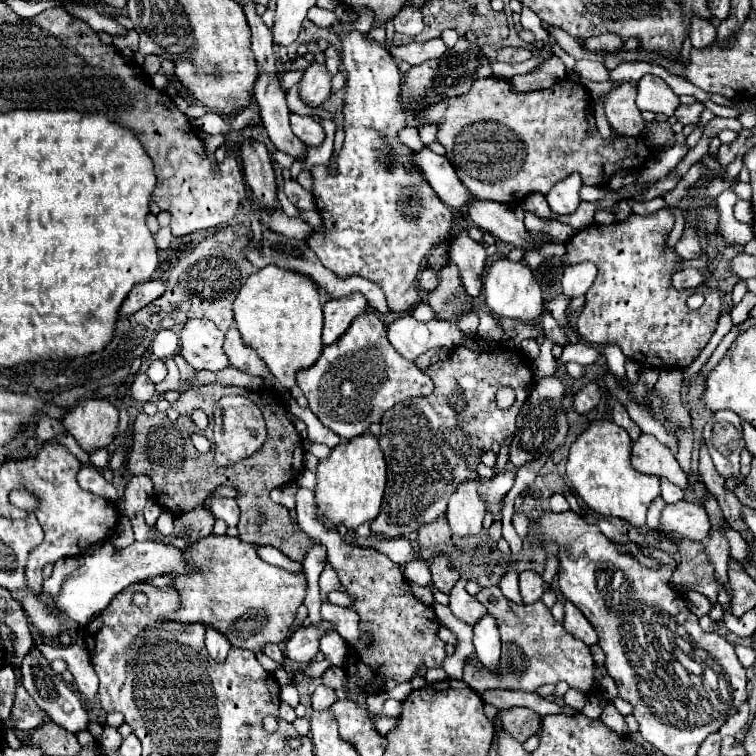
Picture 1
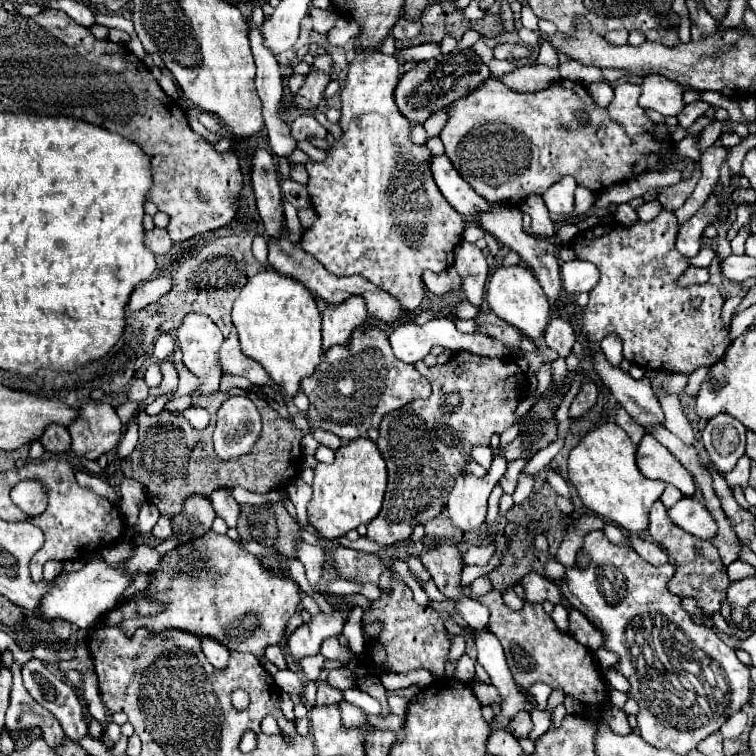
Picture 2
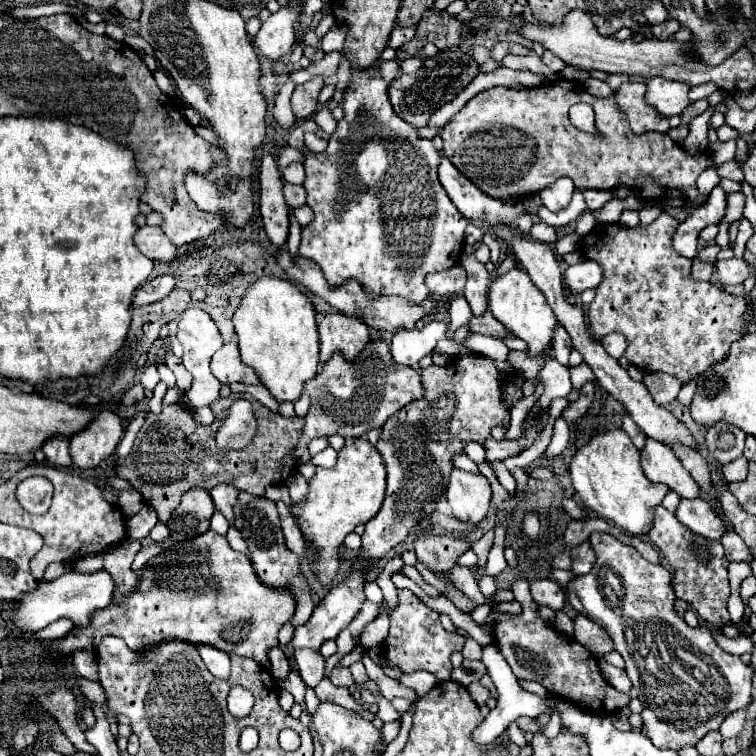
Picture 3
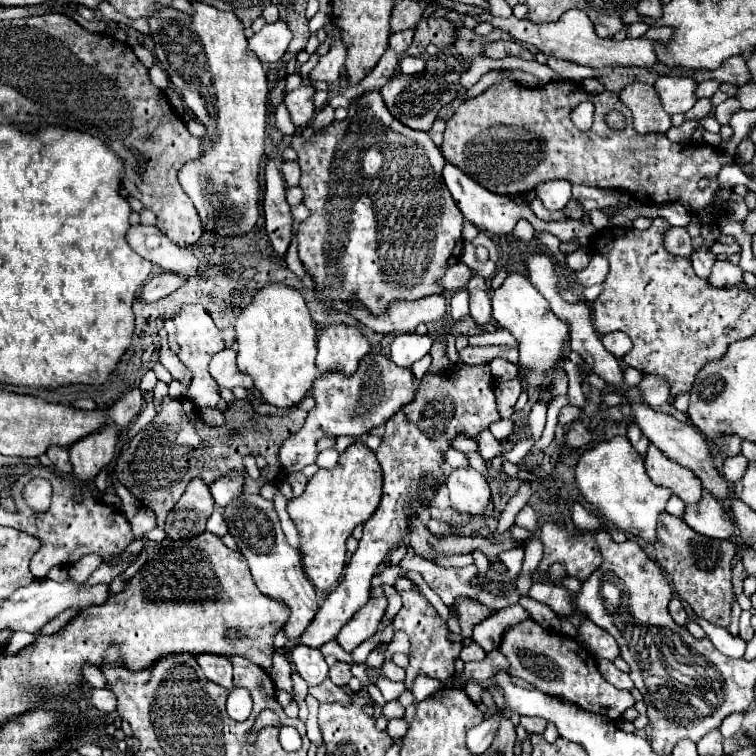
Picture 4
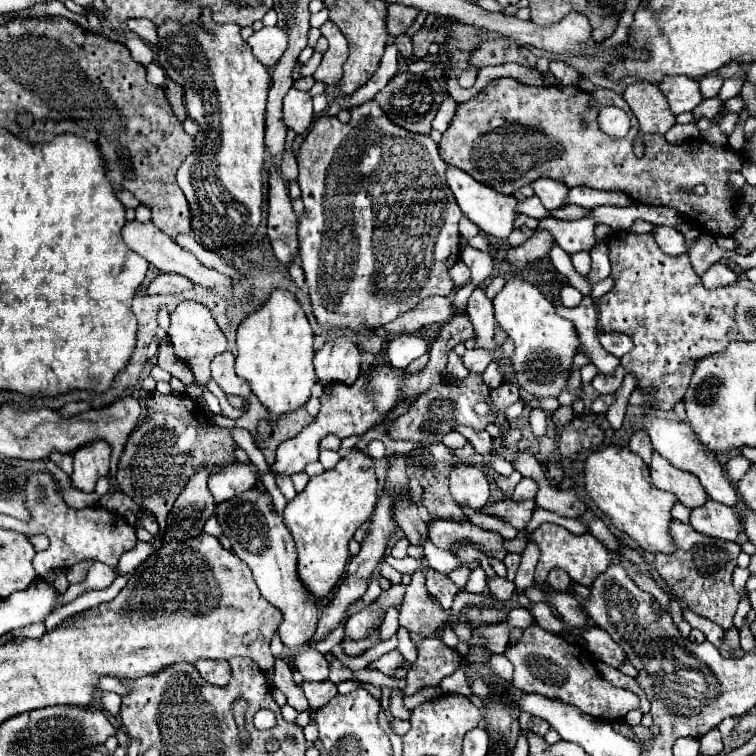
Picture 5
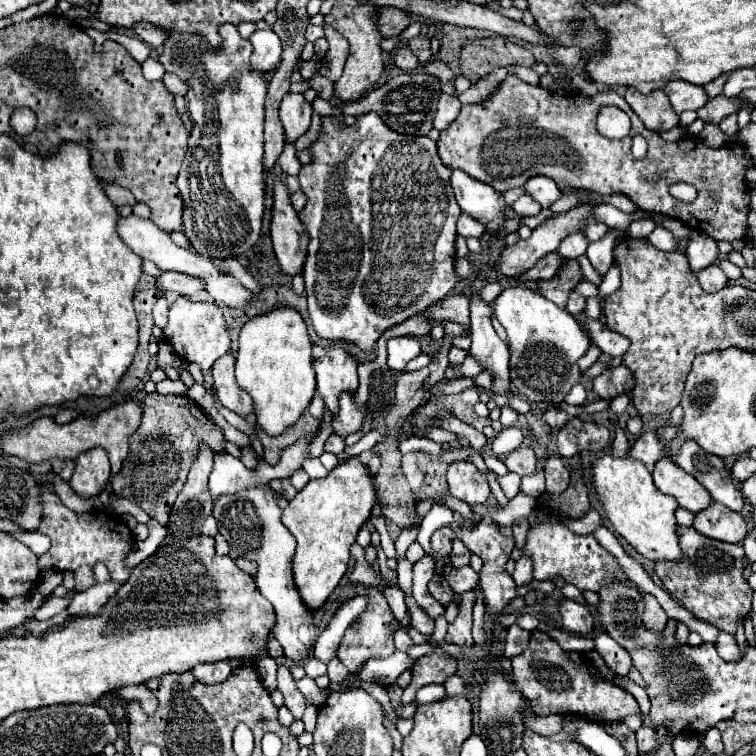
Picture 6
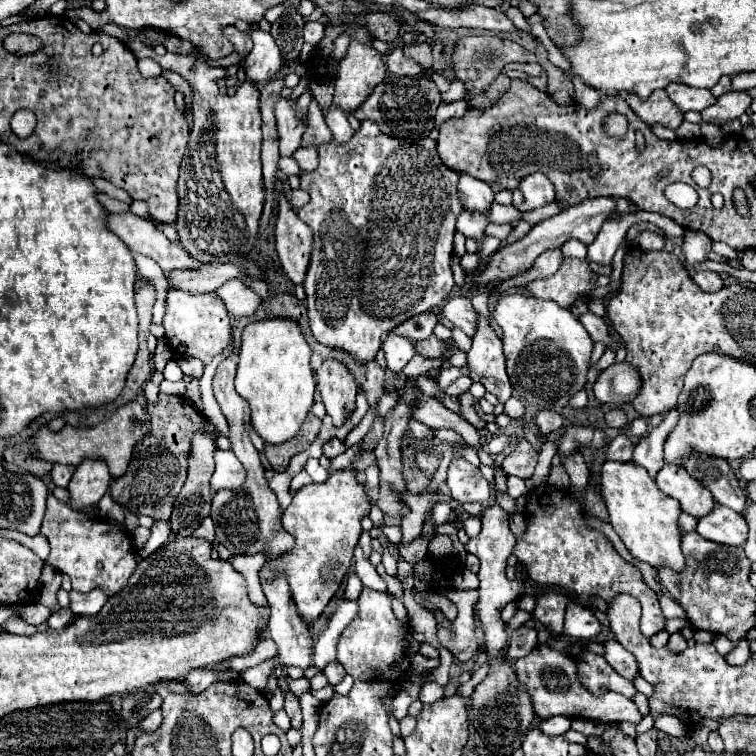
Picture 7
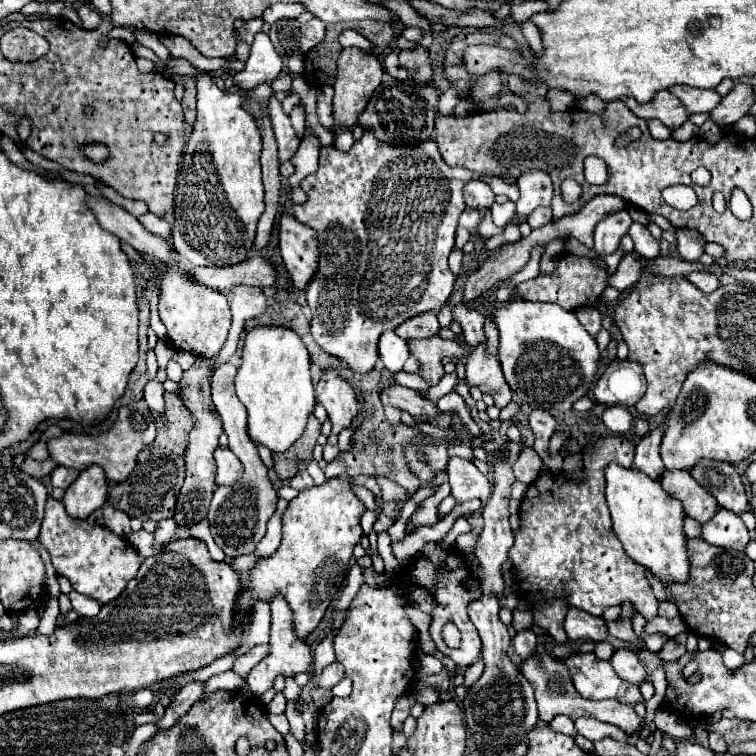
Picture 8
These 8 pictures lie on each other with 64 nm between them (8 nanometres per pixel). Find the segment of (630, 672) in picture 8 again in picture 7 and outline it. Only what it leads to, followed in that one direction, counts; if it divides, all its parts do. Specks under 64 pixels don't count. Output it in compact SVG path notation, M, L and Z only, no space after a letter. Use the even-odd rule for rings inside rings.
M616 640L604 642L604 650L606 650L606 656L604 656L606 662L608 662L622 678L634 680L634 678L640 674L636 658L634 658L626 648L622 648Z

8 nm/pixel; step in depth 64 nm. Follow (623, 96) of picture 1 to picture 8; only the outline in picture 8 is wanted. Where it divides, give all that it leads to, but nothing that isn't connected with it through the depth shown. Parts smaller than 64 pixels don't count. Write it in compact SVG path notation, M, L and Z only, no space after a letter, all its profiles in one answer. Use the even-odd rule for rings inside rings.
M660 90L652 102L648 104L638 104L634 98L624 98L624 104L630 108L632 114L636 114L638 118L650 120L650 118L658 118L662 124L666 124L670 130L680 128L688 118L690 112L682 106L682 102L678 98L674 98L668 90Z

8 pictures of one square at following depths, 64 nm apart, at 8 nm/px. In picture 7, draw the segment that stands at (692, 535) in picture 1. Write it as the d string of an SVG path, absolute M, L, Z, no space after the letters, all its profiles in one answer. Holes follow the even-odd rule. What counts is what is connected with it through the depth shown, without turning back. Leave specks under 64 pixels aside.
M716 506L708 516L698 520L696 532L702 538L718 544L742 546L748 538L748 524L742 514L726 506Z

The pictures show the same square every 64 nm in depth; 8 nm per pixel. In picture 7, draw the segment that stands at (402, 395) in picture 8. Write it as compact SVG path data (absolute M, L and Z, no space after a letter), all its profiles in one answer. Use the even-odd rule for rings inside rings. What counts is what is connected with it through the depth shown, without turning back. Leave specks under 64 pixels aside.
M386 392L386 394L382 394L382 398L378 402L378 414L386 416L386 412L392 410L398 402L400 402L400 394L398 392ZM418 394L418 398L414 398L414 418L430 428L450 428L458 432L464 438L464 442L472 448L478 448L480 444L478 430L472 424L468 424L462 416L446 410L442 402L432 396Z

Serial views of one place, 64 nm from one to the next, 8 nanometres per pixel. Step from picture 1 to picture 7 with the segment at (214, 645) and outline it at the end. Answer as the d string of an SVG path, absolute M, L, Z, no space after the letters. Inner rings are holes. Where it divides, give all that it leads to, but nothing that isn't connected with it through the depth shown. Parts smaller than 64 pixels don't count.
M196 668L190 670L186 676L186 686L190 688L190 694L200 694L202 690L206 690L208 686L212 686L216 682L216 676L220 672L214 672L210 668Z

